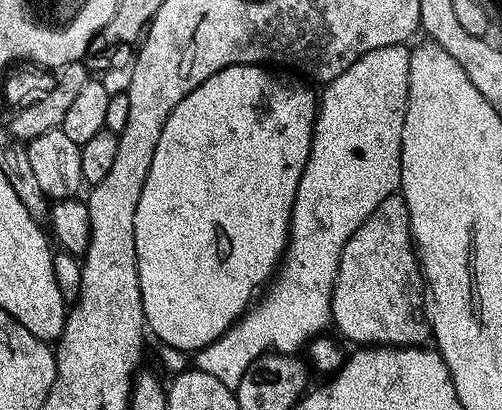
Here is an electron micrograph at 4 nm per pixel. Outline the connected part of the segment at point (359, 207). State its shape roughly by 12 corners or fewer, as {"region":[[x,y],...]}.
{"region":[[410,50],[323,87],[288,245],[195,351],[234,388],[329,329],[346,240],[400,188]]}

